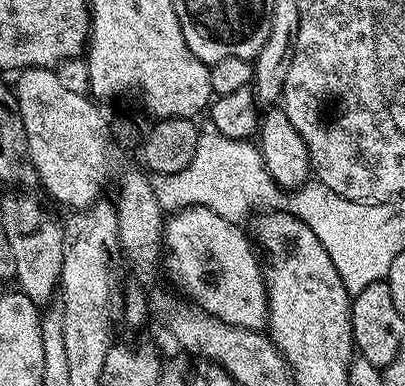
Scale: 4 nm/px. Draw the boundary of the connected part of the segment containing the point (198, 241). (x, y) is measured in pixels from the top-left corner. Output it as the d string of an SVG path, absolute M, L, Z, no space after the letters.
M196 205L190 209L178 209L165 222L165 228L163 230L163 265L164 268L165 265L169 268L171 276L177 277L178 283L181 284L182 291L189 296L186 298L188 298L192 304L196 305L198 309L205 310L205 312L210 313L211 316L217 317L220 321L227 323L228 325L234 325L237 329L261 331L266 328L269 320L269 300L267 299L267 291L265 290L265 275L262 262L255 252L255 245L251 240L250 234L248 237L241 228L242 226L240 224L223 219L223 215L215 215L215 211L211 211L202 205Z

